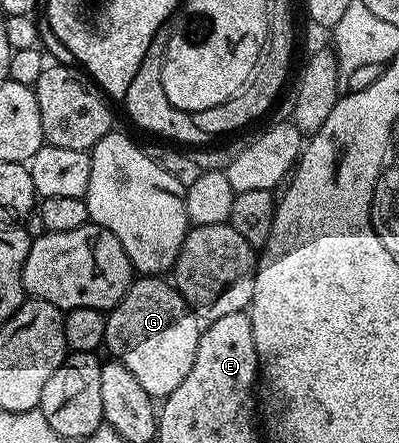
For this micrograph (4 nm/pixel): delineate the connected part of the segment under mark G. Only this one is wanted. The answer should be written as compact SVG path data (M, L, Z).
M139 276L107 314L103 346L114 361L125 364L125 368L133 372L151 398L162 400L189 376L189 368L193 368L197 356L200 333L200 319L166 277Z

